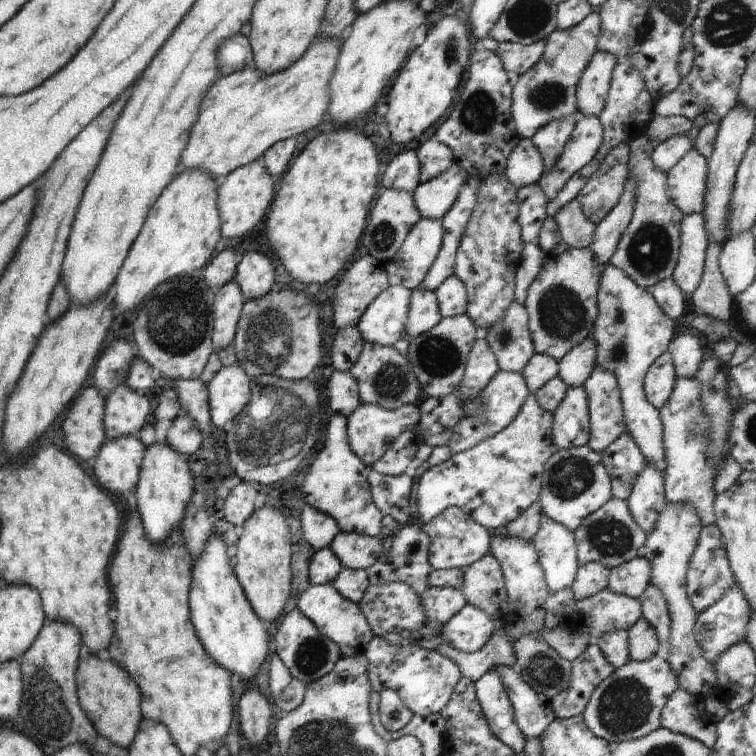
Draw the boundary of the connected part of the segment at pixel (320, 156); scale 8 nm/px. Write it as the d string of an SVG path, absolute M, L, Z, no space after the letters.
M334 130L314 138L285 172L265 216L266 238L280 264L294 280L302 284L326 284L350 262L366 228L370 202L374 200L378 184L378 166L376 150L366 136L354 130Z

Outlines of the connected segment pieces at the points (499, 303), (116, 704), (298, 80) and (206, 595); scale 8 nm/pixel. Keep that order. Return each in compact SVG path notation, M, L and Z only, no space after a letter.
M505 174L479 179L476 206L466 224L464 238L460 240L453 271L467 292L466 315L474 328L483 333L494 322L504 318L506 308L515 299L515 272L524 242L518 220L517 188Z
M86 648L83 649L76 668L76 686L78 689L78 702L90 720L97 734L108 738L120 748L130 748L136 732L138 722L142 720L143 714L140 710L140 690L134 684L134 680L122 670L122 666L114 664L110 658L94 656Z
M316 37L308 50L282 72L264 74L252 68L218 78L200 102L198 120L180 156L180 171L204 170L212 178L230 174L240 166L258 161L273 144L310 132L326 118L330 80L334 76L342 40Z
M212 532L200 558L192 561L190 572L192 582L190 582L189 594L190 620L208 656L214 658L214 662L226 668L229 673L238 674L240 680L252 683L270 652L268 634L262 626L262 619L258 618L252 610L230 566L226 548L222 536Z

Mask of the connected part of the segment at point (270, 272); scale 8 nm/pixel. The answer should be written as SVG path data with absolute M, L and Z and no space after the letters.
M258 252L244 254L233 280L240 286L244 301L260 298L275 289L274 268L268 258Z

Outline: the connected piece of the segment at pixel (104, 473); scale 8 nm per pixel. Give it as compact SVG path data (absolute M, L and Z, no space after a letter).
M138 435L107 439L94 458L98 482L116 494L134 495L146 445Z

